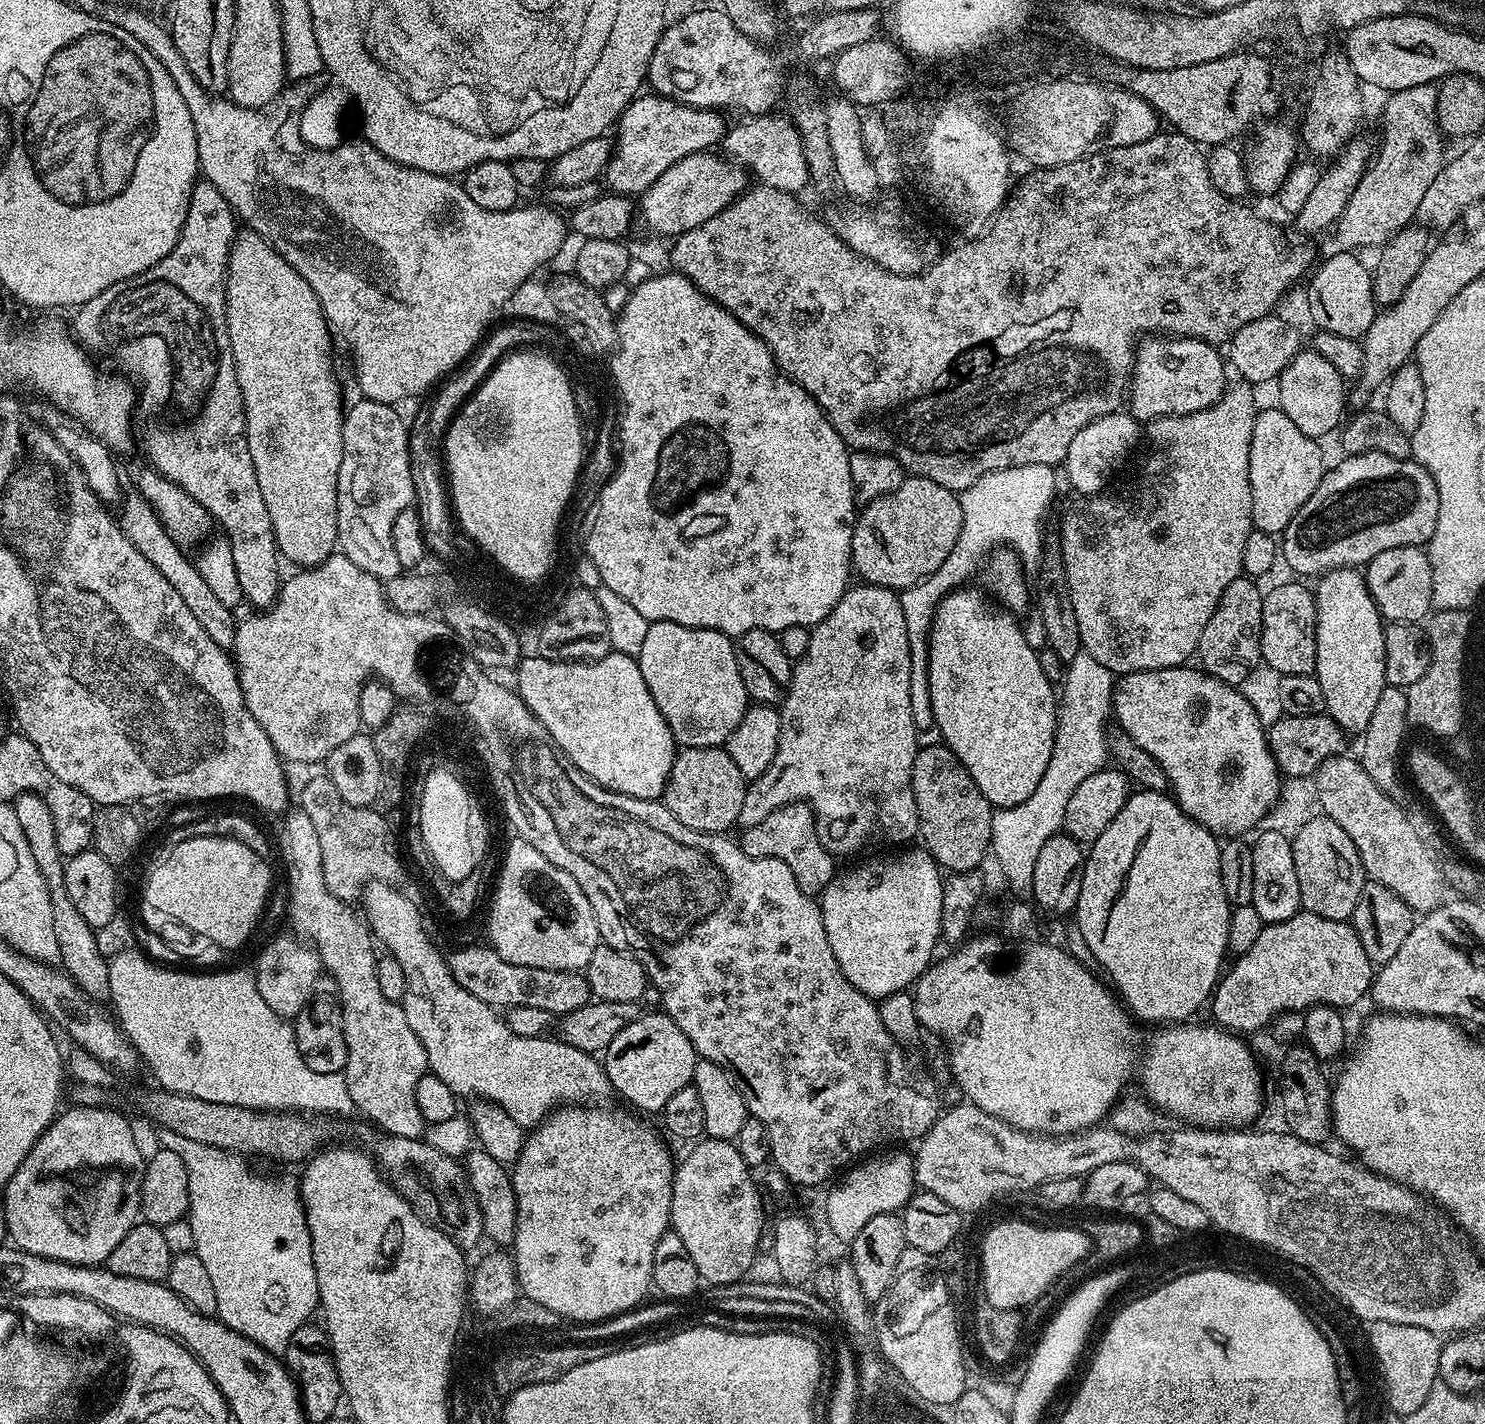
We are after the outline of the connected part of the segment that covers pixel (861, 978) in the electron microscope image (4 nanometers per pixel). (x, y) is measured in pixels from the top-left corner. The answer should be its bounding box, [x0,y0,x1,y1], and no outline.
[820,849,942,1002]

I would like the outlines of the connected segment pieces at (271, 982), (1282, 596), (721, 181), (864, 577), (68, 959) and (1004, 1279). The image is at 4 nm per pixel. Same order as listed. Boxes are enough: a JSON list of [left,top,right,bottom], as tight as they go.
[[254,935,322,1018],[1260,582,1318,676],[638,150,745,238],[851,475,962,590],[11,792,109,1002],[983,1220,1090,1306]]

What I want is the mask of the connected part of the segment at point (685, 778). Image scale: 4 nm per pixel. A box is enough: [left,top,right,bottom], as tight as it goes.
[663,747,746,834]

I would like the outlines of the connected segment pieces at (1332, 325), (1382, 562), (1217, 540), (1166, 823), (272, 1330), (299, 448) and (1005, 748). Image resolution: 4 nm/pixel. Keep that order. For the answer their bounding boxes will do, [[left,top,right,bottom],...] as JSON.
[[1306,252,1378,340],[1366,546,1433,622],[1058,382,1258,674],[1074,790,1233,1026],[159,1130,320,1354],[224,230,345,569],[928,590,1058,809]]

